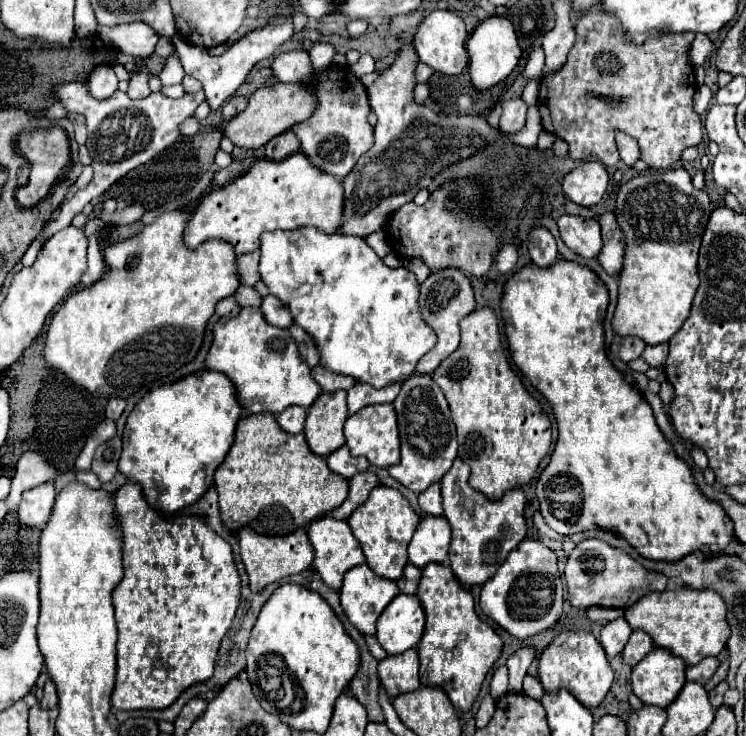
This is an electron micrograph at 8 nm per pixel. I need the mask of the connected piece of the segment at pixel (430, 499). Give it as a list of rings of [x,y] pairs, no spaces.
[[[434,483],[424,493],[418,495],[420,509],[426,515],[442,515],[442,499],[440,499],[440,483]]]

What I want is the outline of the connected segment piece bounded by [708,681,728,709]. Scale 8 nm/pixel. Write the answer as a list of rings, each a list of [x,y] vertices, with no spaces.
[[[722,681],[722,683],[718,683],[708,695],[710,695],[710,703],[718,709],[720,705],[724,705],[724,691],[728,689],[728,683],[726,681]]]

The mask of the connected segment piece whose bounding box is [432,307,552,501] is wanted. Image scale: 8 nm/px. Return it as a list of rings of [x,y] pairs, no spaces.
[[[474,309],[460,321],[460,345],[432,373],[446,395],[458,433],[458,457],[470,465],[470,487],[496,501],[506,491],[528,485],[550,449],[552,427],[540,403],[530,397],[512,371],[500,343],[498,321],[492,309]]]

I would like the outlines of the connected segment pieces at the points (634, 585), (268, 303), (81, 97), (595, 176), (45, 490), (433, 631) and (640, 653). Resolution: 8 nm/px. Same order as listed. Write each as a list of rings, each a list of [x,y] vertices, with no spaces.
[[[584,539],[574,547],[574,551],[568,555],[564,577],[568,585],[568,601],[578,607],[586,609],[592,605],[598,607],[616,607],[616,609],[628,609],[632,603],[642,599],[644,595],[652,591],[664,591],[668,577],[656,571],[648,571],[644,565],[640,565],[636,559],[632,559],[622,549],[616,549],[600,539]]]
[[[266,295],[262,299],[262,315],[264,319],[268,319],[268,323],[272,323],[274,327],[290,327],[292,325],[292,317],[290,311],[284,307],[284,303],[280,303],[276,297]]]
[[[64,83],[62,87],[56,89],[56,101],[66,107],[66,111],[78,111],[86,119],[88,127],[88,153],[92,157],[92,167],[94,167],[94,177],[92,181],[80,189],[70,201],[62,203],[52,219],[44,225],[44,239],[54,235],[56,231],[68,227],[74,219],[76,213],[80,213],[94,197],[102,195],[114,181],[124,177],[128,171],[144,165],[152,157],[156,157],[160,151],[170,147],[178,137],[180,137],[180,123],[188,117],[194,115],[196,107],[204,101],[204,91],[198,91],[196,95],[186,93],[180,99],[170,99],[164,97],[162,93],[150,93],[146,99],[130,99],[122,91],[114,91],[112,97],[98,101],[88,95],[88,85],[86,83]]]
[[[586,161],[564,175],[562,189],[570,201],[582,207],[592,207],[608,189],[608,171],[600,161]]]
[[[52,481],[24,491],[18,507],[20,523],[28,527],[44,527],[52,515],[54,501],[56,501],[56,491]]]
[[[432,563],[422,567],[416,597],[426,611],[426,629],[418,645],[420,683],[444,689],[454,707],[468,711],[480,693],[486,673],[502,651],[502,639],[476,615],[472,593],[456,581],[448,565]]]
[[[632,631],[628,643],[626,643],[624,651],[622,651],[624,663],[634,667],[648,651],[652,651],[652,647],[654,647],[654,643],[652,643],[652,639],[648,637],[646,631]]]

